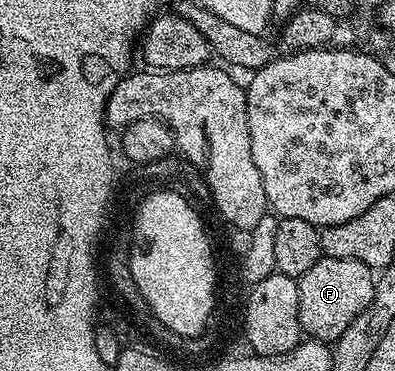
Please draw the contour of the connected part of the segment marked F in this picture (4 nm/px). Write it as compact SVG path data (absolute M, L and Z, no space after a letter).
M324 256L298 280L298 318L305 337L335 342L370 306L376 293L373 269L357 260L339 260Z

